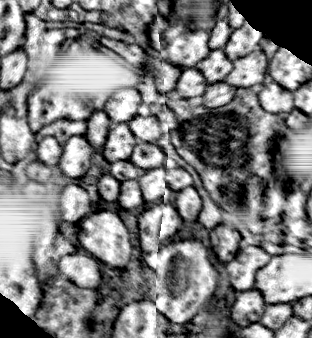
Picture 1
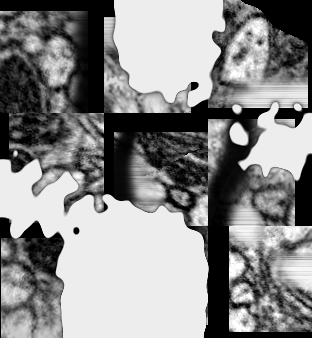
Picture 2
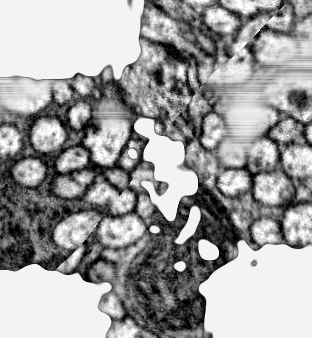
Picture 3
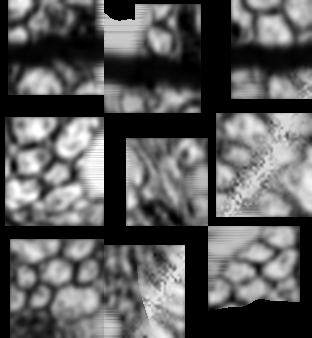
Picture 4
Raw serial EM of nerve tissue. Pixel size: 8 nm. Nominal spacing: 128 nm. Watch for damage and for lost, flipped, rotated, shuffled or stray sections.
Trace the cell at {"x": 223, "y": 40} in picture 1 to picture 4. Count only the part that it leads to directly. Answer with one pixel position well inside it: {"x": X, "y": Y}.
{"x": 29, "y": 162}

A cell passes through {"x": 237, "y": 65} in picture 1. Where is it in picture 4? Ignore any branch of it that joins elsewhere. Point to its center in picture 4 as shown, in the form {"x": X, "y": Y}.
{"x": 62, "y": 198}

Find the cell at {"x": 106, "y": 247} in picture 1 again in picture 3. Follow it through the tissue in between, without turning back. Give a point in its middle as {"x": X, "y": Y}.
{"x": 29, "y": 172}

